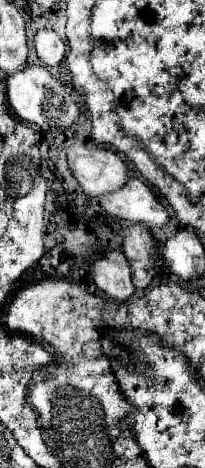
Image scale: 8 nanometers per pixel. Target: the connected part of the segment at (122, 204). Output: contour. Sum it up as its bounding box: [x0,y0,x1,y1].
[98,178,170,228]

